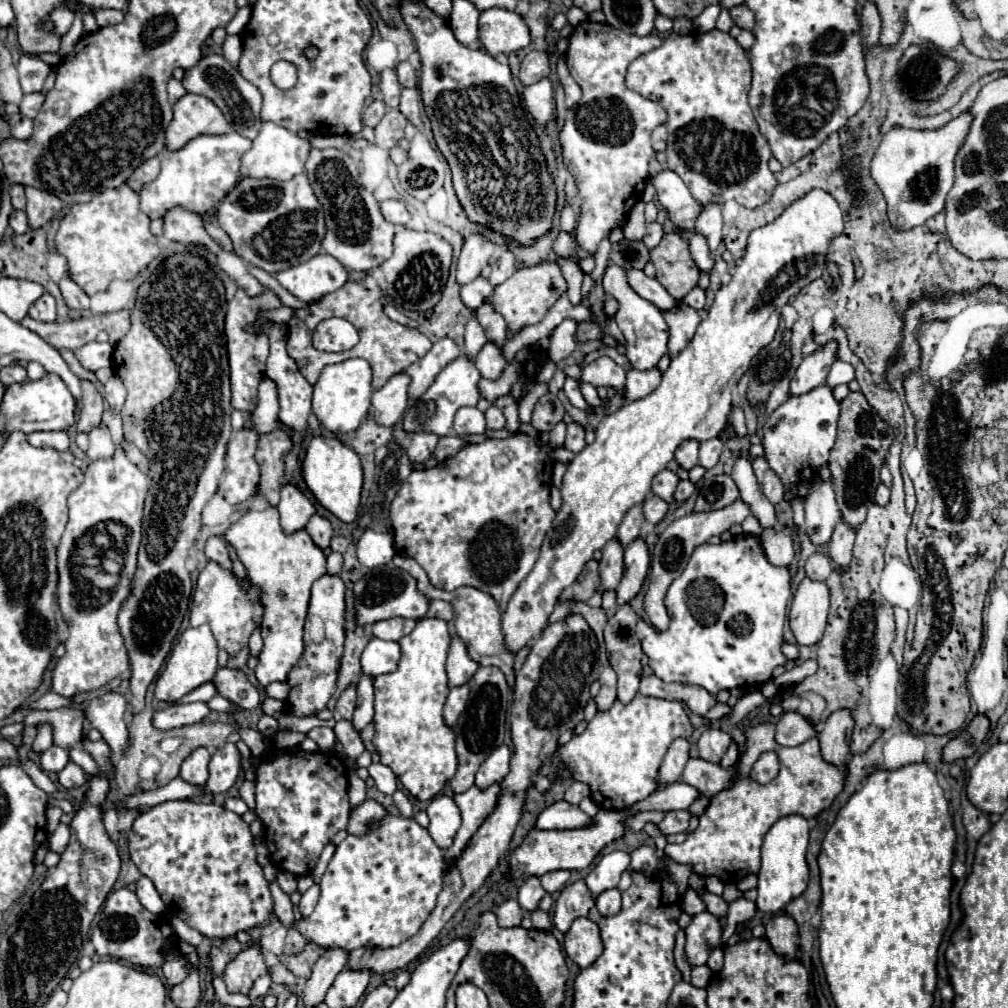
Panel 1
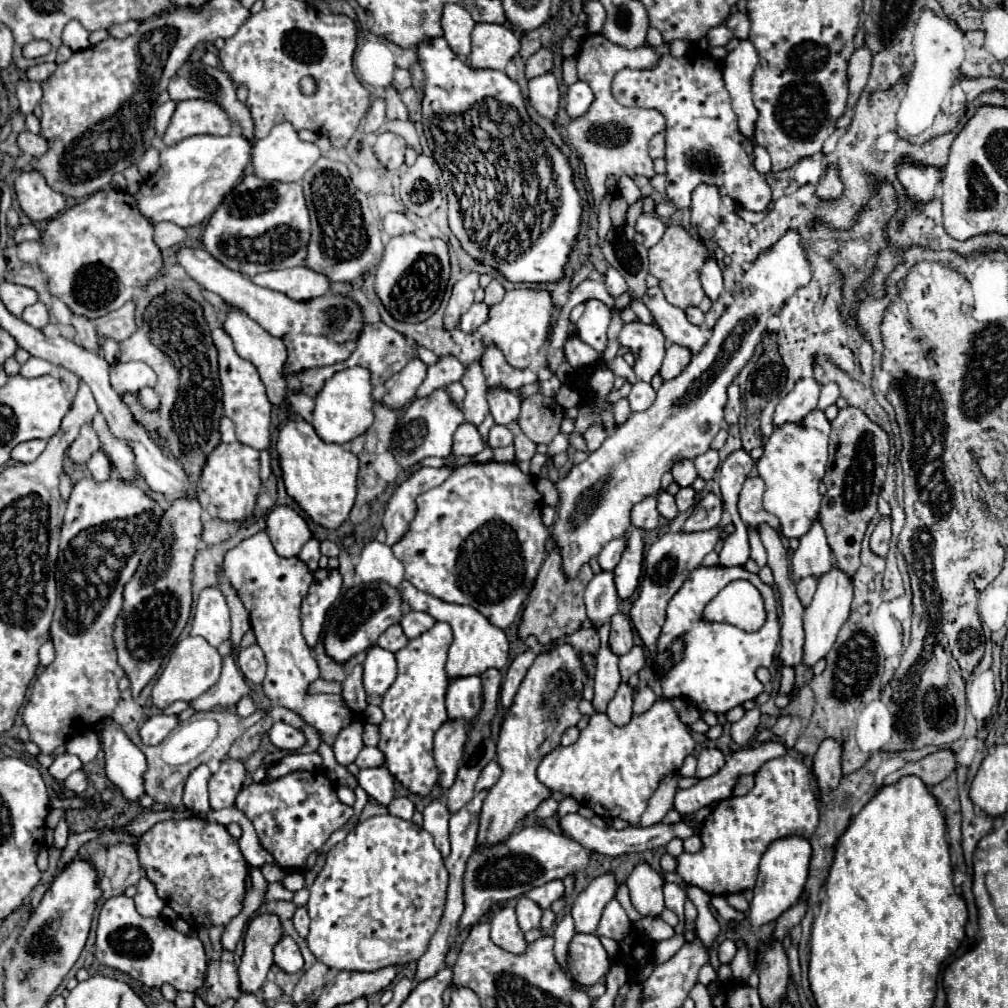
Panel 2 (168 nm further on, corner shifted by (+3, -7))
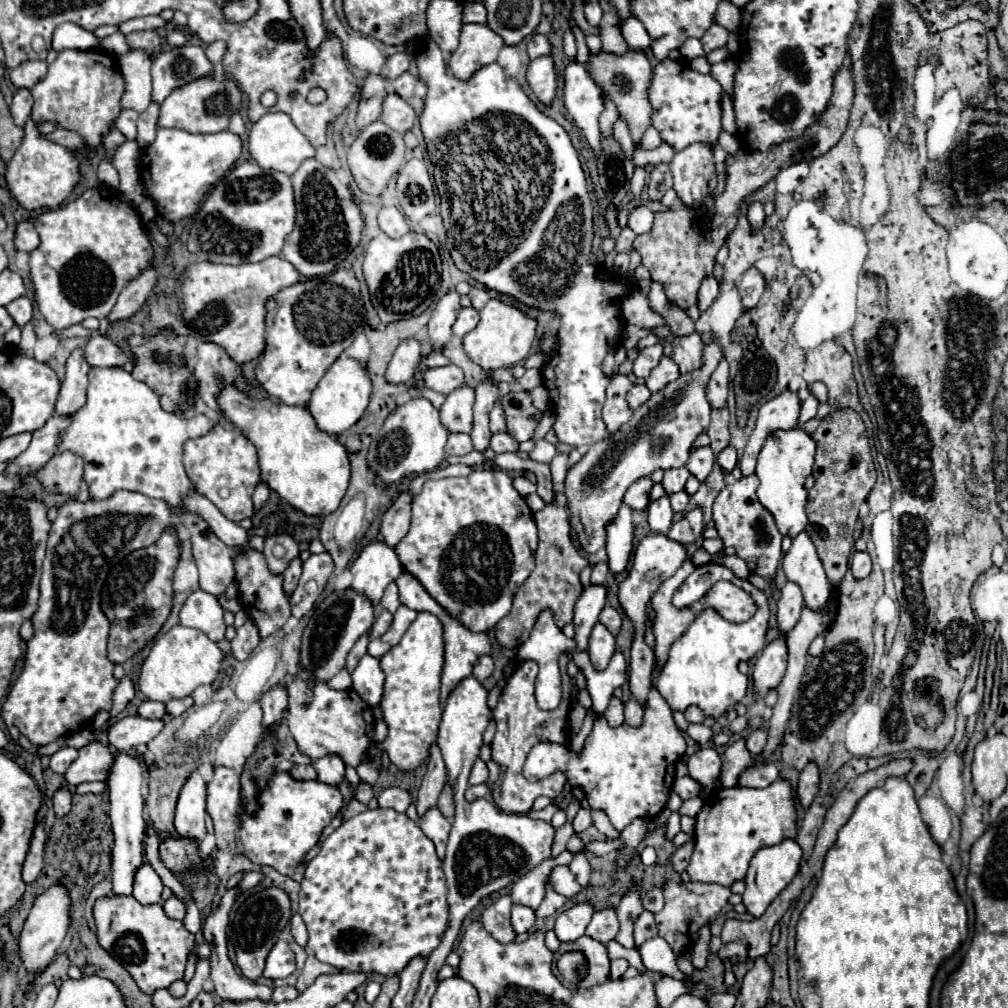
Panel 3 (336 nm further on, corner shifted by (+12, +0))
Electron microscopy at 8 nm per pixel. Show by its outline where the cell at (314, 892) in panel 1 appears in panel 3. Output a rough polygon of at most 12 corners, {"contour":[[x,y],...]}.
{"contour":[[300,914],[290,920],[292,936],[300,946],[306,946],[308,934]]}

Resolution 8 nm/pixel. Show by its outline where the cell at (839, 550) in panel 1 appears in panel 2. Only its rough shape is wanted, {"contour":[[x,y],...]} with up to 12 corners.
{"contour":[[835,567],[805,609],[811,667],[833,647],[849,617],[853,583]]}

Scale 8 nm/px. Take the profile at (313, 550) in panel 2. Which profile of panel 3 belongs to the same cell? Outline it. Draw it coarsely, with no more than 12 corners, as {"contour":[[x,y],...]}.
{"contour":[[300,556],[284,572],[284,590],[292,594],[302,574]]}

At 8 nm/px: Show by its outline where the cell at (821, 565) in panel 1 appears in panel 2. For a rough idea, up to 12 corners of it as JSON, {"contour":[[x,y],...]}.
{"contour":[[805,577],[797,583],[797,597],[807,607],[815,595],[817,579]]}

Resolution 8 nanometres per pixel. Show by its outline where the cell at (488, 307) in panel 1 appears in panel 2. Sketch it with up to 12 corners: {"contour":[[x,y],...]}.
{"contour":[[485,347],[487,389],[517,391],[537,383],[531,369],[513,369],[497,347]]}

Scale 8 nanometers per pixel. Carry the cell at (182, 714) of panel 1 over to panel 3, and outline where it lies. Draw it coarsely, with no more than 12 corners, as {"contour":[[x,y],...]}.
{"contour":[[126,716],[110,728],[114,748],[146,746],[162,720]]}

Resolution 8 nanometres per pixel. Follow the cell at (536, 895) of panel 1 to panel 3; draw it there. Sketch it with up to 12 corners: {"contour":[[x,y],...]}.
{"contour":[[512,906],[512,928],[516,934],[532,930],[532,908]]}

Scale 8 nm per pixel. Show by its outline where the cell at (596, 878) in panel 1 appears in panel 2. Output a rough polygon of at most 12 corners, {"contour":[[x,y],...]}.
{"contour":[[605,873],[573,903],[577,933],[595,933],[615,897],[615,877]]}

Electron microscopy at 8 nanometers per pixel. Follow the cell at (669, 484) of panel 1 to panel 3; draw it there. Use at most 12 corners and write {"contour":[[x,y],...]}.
{"contour":[[668,496],[648,506],[654,532],[668,532],[672,508]]}

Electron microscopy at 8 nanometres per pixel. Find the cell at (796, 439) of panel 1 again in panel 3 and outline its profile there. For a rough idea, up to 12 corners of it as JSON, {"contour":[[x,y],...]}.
{"contour":[[802,426],[770,432],[756,476],[782,536],[808,522],[816,442]]}

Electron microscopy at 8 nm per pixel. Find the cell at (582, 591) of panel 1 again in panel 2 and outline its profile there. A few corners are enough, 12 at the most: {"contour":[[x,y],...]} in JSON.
{"contour":[[553,547],[529,593],[517,637],[547,647],[587,619],[589,565],[567,577]]}

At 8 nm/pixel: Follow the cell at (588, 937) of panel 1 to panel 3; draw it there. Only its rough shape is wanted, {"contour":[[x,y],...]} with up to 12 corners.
{"contour":[[590,936],[564,942],[558,952],[582,952],[588,972],[578,988],[608,980],[610,960]]}

